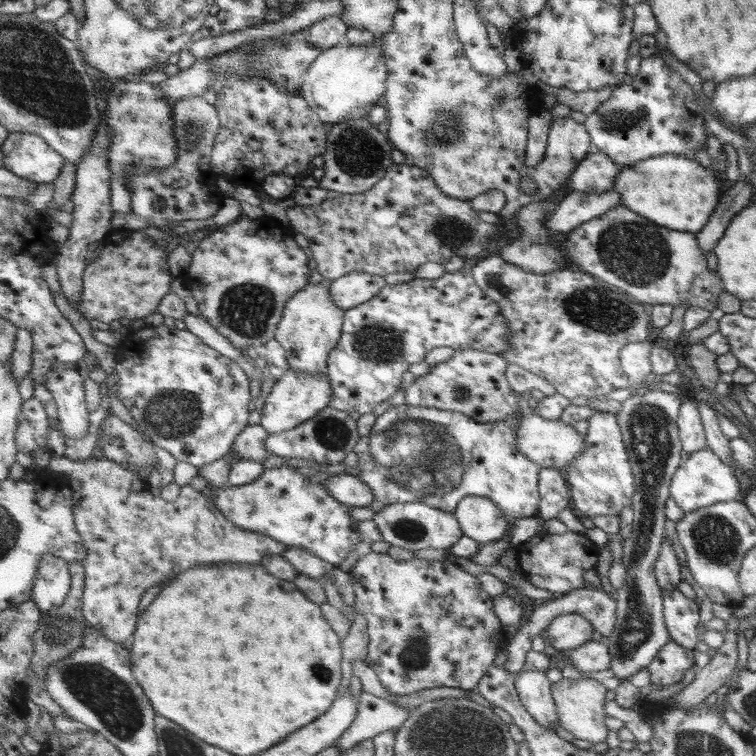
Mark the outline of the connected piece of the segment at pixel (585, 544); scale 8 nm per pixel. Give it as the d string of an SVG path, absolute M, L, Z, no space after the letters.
M541 531L533 540L528 539L517 545L515 552L523 578L534 587L549 592L553 599L564 596L567 592L576 593L577 590L586 588L583 572L595 570L597 566L598 550L581 533L553 535Z

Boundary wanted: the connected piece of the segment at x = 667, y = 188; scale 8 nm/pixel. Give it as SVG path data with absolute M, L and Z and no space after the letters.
M661 154L620 167L613 187L627 210L657 226L695 234L717 205L720 183L717 172L700 166L695 160L687 160L681 154Z

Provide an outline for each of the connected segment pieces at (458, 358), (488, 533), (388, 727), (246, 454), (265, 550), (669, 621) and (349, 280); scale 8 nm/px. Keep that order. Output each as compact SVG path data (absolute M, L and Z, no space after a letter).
M456 350L453 358L430 365L430 371L426 375L415 377L411 385L403 388L405 401L411 406L462 412L481 423L503 421L507 415L521 410L517 398L511 394L511 388L503 376L508 363L497 353Z
M467 496L455 512L464 534L479 544L497 541L507 532L503 514L492 501L481 496Z
M364 691L359 695L358 711L359 715L353 725L336 741L337 748L341 748L341 755L367 739L373 740L378 734L401 729L412 713L399 701Z
M249 425L237 436L236 443L232 452L234 459L231 464L238 460L251 460L252 462L263 462L269 456L265 449L265 440L267 439L267 429L263 425Z
M51 457L47 470L55 474L67 474L68 477L70 477L70 480L75 479L75 481L79 481L82 485L82 488L80 489L81 496L78 500L79 504L77 504L75 507L75 516L77 530L79 530L81 533L85 547L87 547L87 551L89 551L89 556L87 556L87 558L82 561L86 572L84 615L90 626L97 628L97 630L104 633L104 635L109 638L109 640L113 640L113 642L117 642L119 644L127 642L131 636L135 635L135 622L138 619L137 612L139 612L139 600L143 598L143 594L145 594L149 588L153 588L153 586L159 586L160 584L161 586L165 586L169 580L177 578L181 572L185 572L185 570L189 570L189 568L207 566L207 564L221 564L223 562L233 562L235 564L243 564L243 566L245 566L245 564L261 564L262 559L265 556L269 556L269 554L282 555L288 548L286 544L283 544L279 540L275 540L275 538L271 536L258 533L257 531L251 531L246 528L241 528L241 525L235 524L231 520L228 520L228 518L225 517L223 513L221 513L221 510L212 502L209 497L205 496L202 491L191 488L189 485L183 486L181 488L179 498L176 500L176 502L170 502L170 500L165 499L162 494L155 496L153 492L148 491L146 487L142 486L142 483L139 481L140 476L138 476L136 472L132 472L131 470L124 468L122 464L117 462L108 461L101 458L89 458L84 461L73 462L73 460L69 460L69 458L65 457Z
M660 590L662 614L665 630L669 638L679 646L693 649L697 637L699 622L698 607L693 599L685 598L679 590Z
M352 272L331 281L329 287L331 287L333 301L347 310L369 302L385 285L383 276L367 272Z

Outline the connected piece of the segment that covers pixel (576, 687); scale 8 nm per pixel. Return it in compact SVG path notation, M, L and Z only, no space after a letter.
M562 677L553 683L549 687L549 692L555 705L555 715L559 720L559 726L579 740L587 740L593 744L605 742L608 729L604 726L603 718L606 714L603 704L605 704L607 690L604 685L591 678L569 679Z

